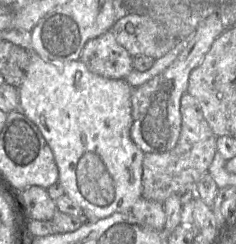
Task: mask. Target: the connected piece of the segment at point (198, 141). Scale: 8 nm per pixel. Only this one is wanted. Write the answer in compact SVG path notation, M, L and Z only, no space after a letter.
M189 93L180 99L181 131L176 146L164 153L144 153L142 197L163 203L187 184L195 184L207 172L217 152L216 140L198 101Z

